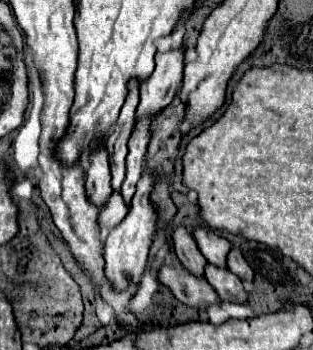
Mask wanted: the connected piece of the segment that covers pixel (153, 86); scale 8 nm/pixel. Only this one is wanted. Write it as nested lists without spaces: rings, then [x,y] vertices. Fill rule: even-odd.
[[[183,47],[177,51],[157,53],[155,55],[155,71],[147,81],[141,83],[141,101],[137,105],[137,121],[141,117],[151,117],[159,109],[167,107],[175,89],[183,79]]]

